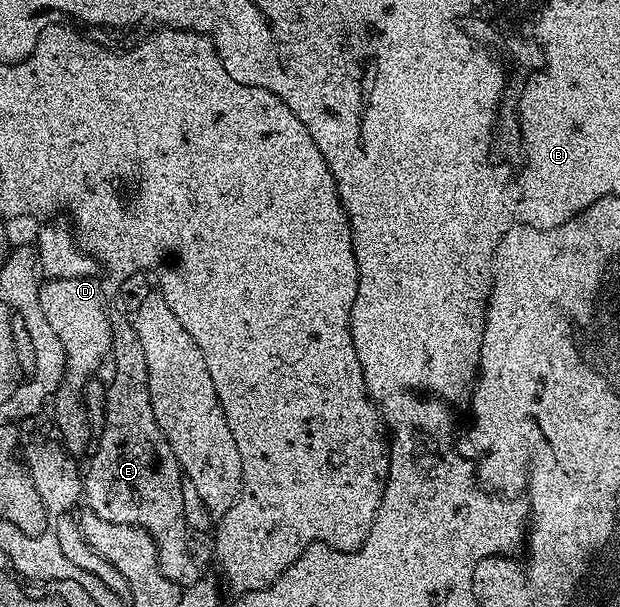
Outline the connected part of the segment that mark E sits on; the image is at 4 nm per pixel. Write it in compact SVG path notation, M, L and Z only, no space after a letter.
M119 310L116 317L116 371L117 380L113 384L113 389L109 392L108 403L108 423L102 429L101 434L98 437L97 452L94 457L89 461L89 469L87 470L88 484L86 489L89 493L89 504L91 509L96 515L104 520L110 520L114 525L132 525L132 523L145 523L145 527L149 527L149 531L153 531L152 543L157 550L158 569L162 574L167 574L171 577L171 581L183 581L184 583L191 583L195 581L195 576L191 570L191 563L189 563L189 555L187 552L187 544L181 540L181 530L187 526L187 519L185 519L185 495L181 492L181 485L183 486L183 474L180 465L177 463L175 453L172 452L171 445L168 444L167 437L161 431L159 425L156 423L155 413L152 412L151 397L148 393L148 377L147 377L147 365L143 357L143 345L139 345L139 337L135 333L133 328L133 320L124 310Z

